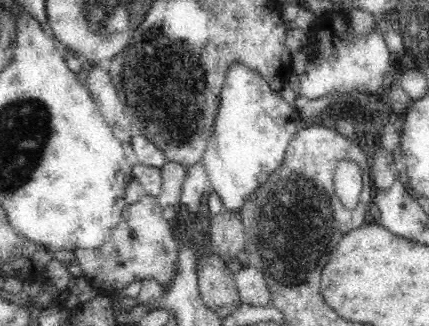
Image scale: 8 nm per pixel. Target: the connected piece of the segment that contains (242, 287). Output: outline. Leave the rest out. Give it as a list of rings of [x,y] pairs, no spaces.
[[[248,264],[234,274],[235,285],[242,302],[254,306],[271,305],[270,292],[262,273]]]

